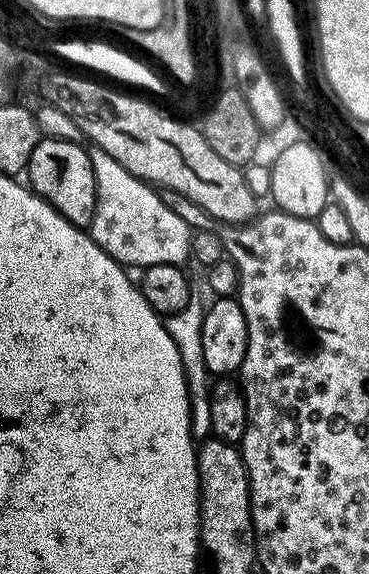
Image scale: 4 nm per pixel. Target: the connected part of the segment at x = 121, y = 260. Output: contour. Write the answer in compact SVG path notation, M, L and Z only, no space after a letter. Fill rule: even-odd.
M97 145L88 147L89 158L94 170L97 188L97 204L95 214L89 227L89 233L93 241L106 251L108 255L120 265L139 266L160 266L161 263L169 263L171 266L180 266L186 263L190 257L192 245L192 229L187 222L181 220L175 212L165 208L160 200L158 191L140 178L128 173L122 165L109 156Z

